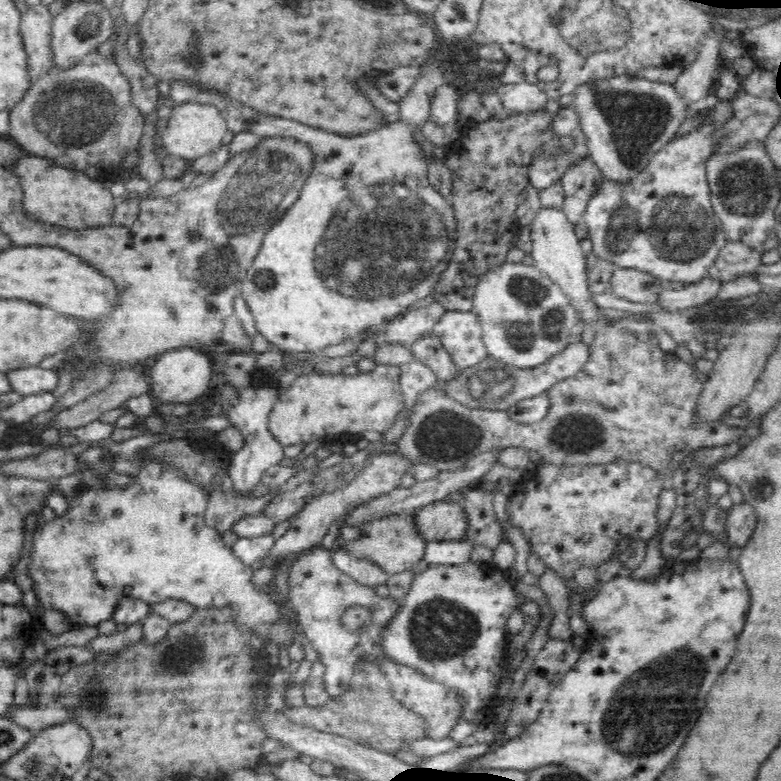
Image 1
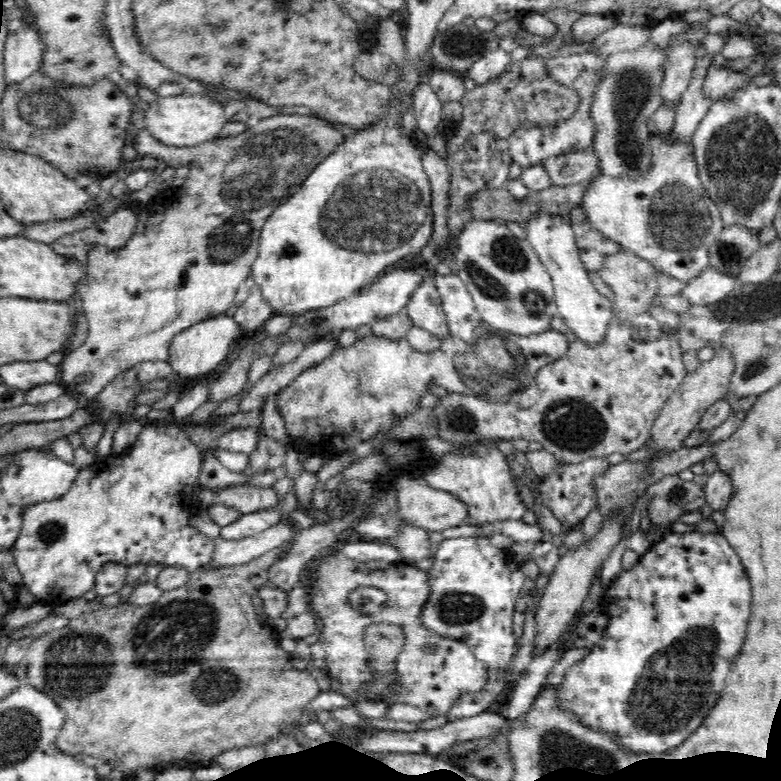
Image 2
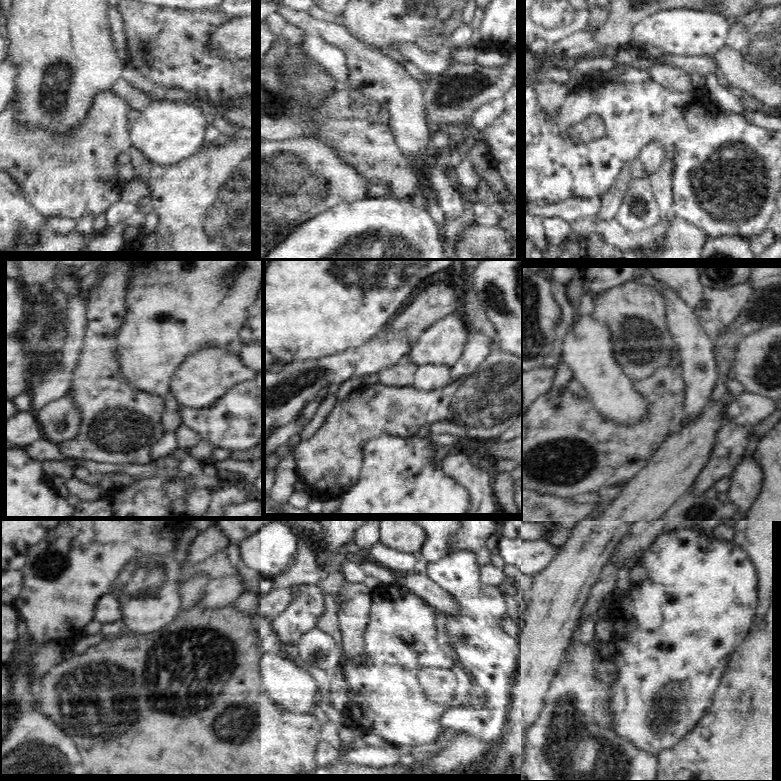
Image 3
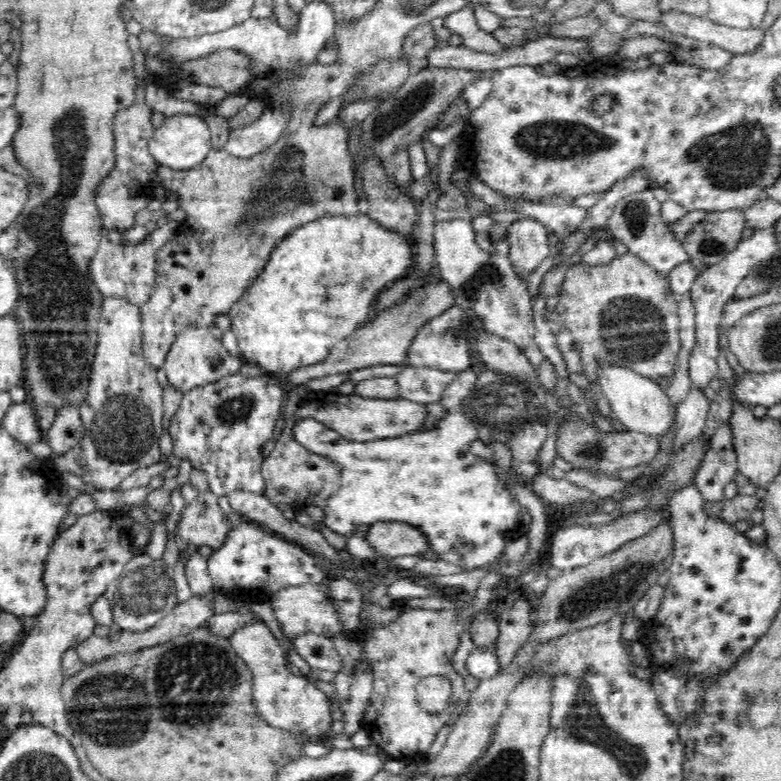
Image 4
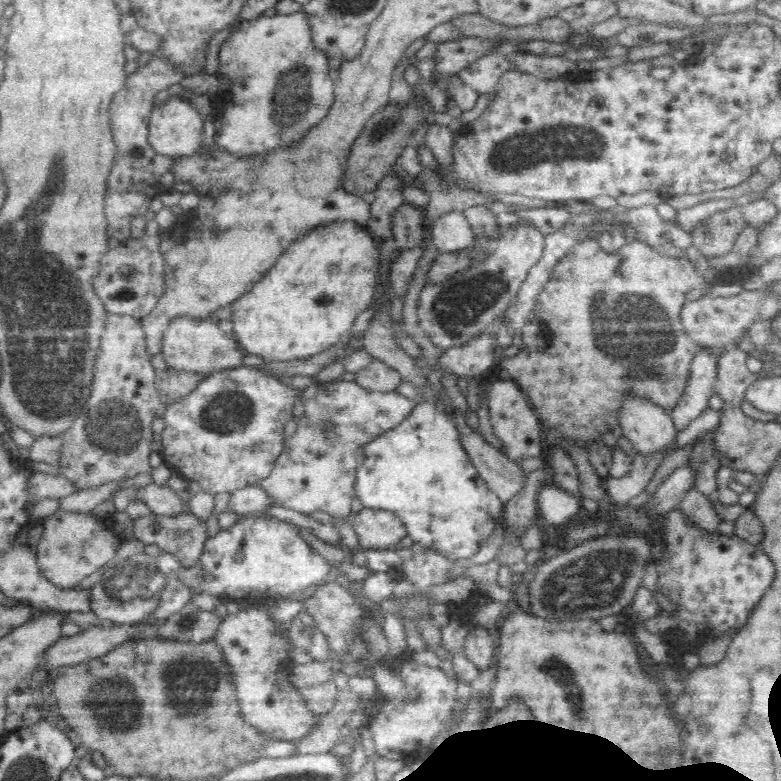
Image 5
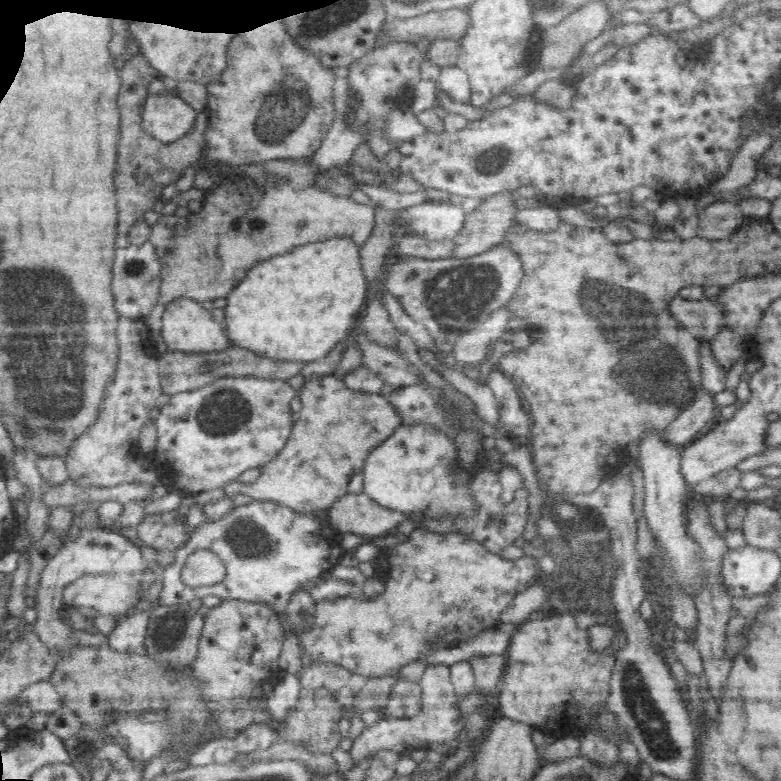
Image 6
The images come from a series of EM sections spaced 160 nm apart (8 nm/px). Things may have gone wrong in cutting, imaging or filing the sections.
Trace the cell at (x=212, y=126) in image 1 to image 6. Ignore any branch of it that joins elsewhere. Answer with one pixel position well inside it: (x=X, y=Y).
(x=168, y=119)

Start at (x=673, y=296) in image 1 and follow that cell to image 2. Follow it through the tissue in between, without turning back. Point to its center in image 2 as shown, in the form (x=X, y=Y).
(x=712, y=286)

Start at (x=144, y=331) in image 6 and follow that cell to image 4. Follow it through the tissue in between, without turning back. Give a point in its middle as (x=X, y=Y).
(x=124, y=417)

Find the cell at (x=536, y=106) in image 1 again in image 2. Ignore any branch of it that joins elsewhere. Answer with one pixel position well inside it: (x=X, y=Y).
(x=498, y=62)

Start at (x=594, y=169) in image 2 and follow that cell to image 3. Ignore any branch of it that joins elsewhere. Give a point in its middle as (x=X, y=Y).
(x=576, y=209)

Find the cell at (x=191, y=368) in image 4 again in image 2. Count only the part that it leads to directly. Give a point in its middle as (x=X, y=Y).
(x=202, y=350)

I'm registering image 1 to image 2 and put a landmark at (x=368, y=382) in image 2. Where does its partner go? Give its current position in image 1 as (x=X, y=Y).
(x=364, y=403)

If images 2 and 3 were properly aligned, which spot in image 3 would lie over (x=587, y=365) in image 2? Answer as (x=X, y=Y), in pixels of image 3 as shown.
(x=589, y=399)

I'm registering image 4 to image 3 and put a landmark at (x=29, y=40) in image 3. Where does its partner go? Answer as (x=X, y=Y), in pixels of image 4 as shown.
(x=48, y=73)

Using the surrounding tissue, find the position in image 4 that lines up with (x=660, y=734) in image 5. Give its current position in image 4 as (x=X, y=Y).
(x=662, y=739)

